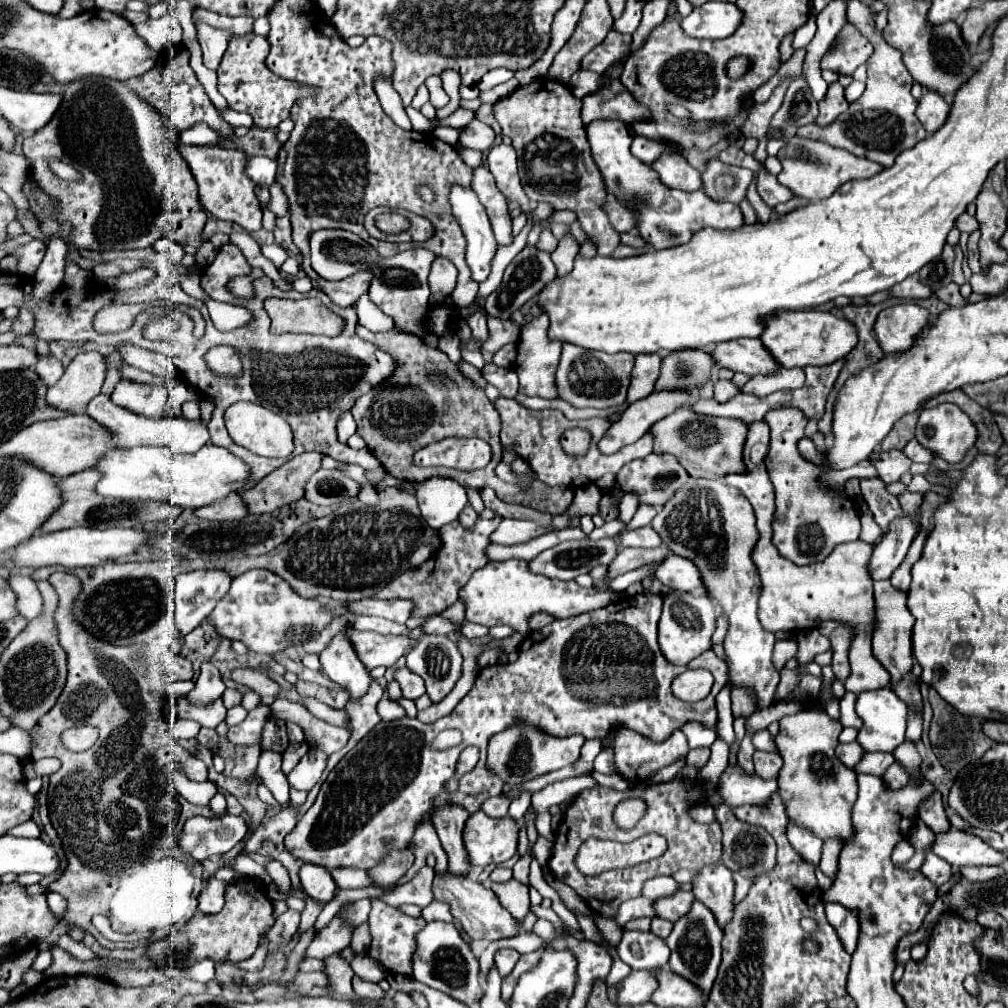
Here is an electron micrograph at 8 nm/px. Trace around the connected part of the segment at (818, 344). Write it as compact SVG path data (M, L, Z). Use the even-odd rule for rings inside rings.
M781 311L781 319L777 323L769 323L765 327L765 335L761 335L761 341L765 341L765 347L771 351L771 355L781 363L781 367L793 369L793 367L807 367L807 365L829 365L837 359L843 359L859 341L857 327L839 315L833 315L829 311Z

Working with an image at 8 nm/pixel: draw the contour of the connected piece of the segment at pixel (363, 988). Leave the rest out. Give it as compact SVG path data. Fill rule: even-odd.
M353 977L353 991L357 997L367 997L371 1001L381 1001L383 999L383 989L377 983L371 981L361 981L361 977Z

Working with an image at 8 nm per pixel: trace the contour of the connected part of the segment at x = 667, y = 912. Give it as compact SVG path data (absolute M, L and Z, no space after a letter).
M677 891L669 897L661 897L657 901L653 901L653 909L655 915L661 919L679 919L681 915L685 915L685 911L689 911L689 903L693 903L693 893L691 891Z

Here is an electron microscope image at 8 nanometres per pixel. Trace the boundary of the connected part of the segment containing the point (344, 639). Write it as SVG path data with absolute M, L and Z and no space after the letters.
M339 631L329 645L321 651L321 667L327 677L335 683L351 683L351 699L359 699L369 689L371 675L365 665L359 661L353 643L349 641L347 631Z

